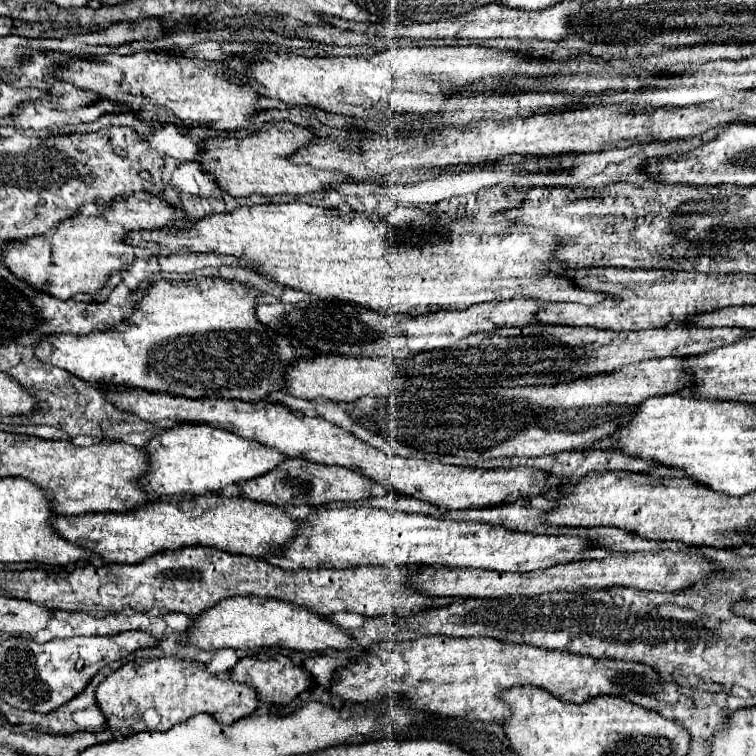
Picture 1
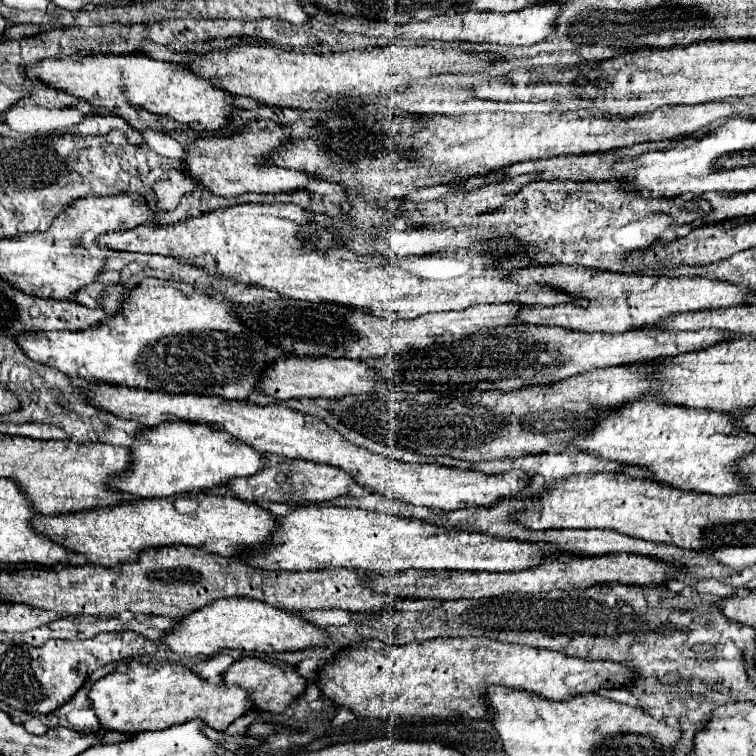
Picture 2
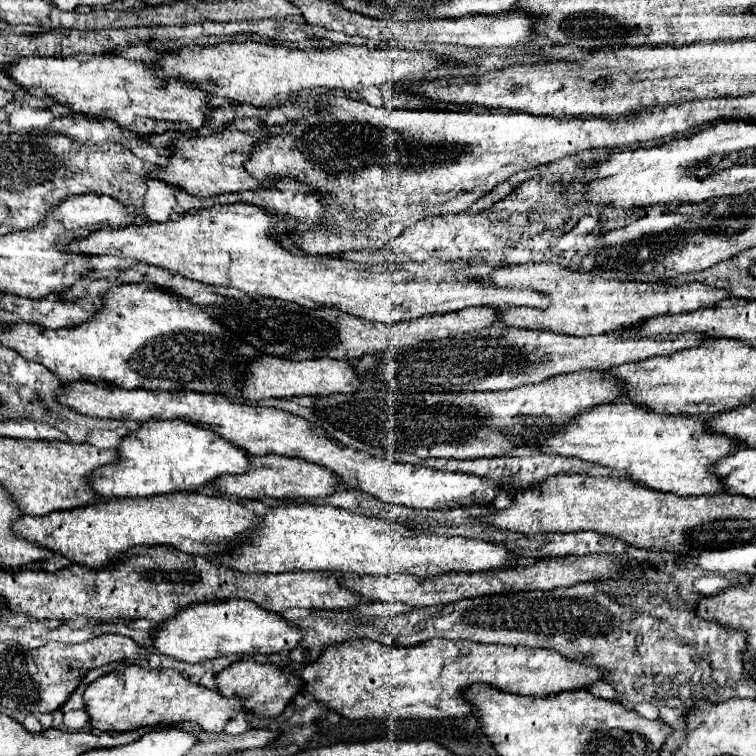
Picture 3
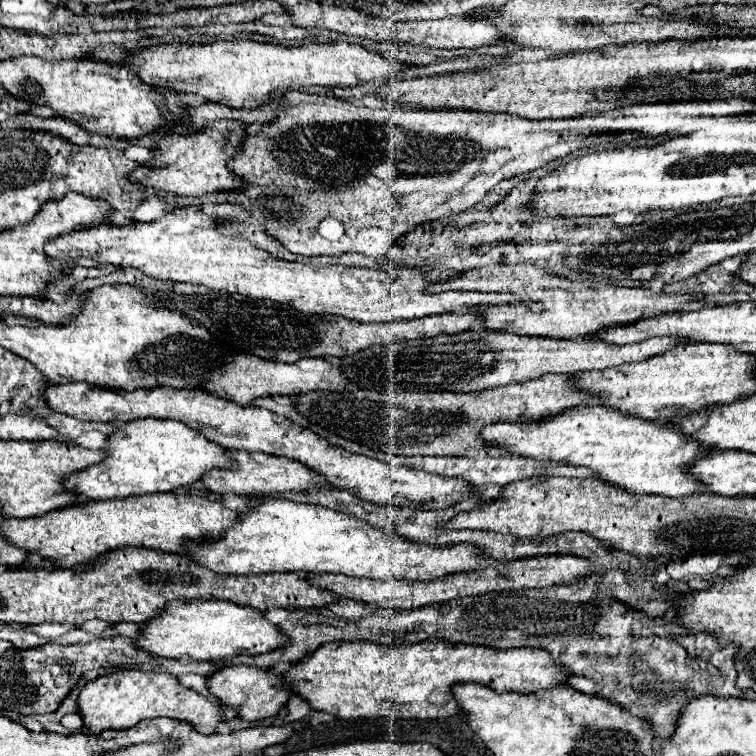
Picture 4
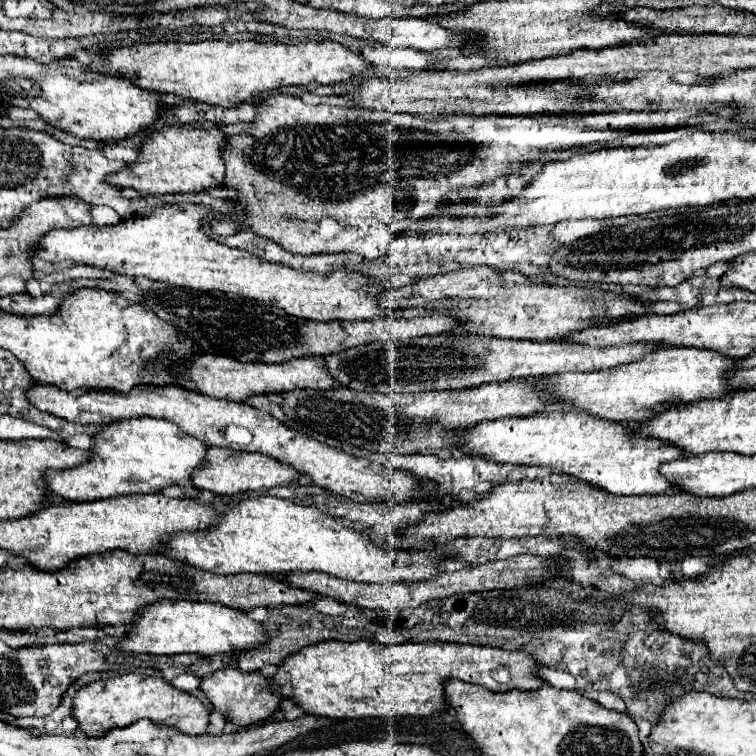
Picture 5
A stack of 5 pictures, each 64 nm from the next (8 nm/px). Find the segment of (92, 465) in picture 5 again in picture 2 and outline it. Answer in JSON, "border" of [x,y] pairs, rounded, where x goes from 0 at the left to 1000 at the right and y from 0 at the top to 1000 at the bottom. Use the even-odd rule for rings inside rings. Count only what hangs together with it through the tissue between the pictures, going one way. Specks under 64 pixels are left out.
{"border":[[[217,558],[193,566],[180,577],[175,593],[177,614],[161,630],[148,632],[146,643],[185,659],[217,659],[233,653],[267,653],[278,646],[296,643],[299,638],[333,630],[352,616],[352,601],[339,598],[320,582],[288,571],[272,561],[254,558]]]}

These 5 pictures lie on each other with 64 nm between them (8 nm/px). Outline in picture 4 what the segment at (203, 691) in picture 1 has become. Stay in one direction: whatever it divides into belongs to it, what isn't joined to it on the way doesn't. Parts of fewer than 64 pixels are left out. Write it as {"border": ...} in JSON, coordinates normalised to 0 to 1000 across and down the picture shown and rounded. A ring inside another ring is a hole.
{"border":[[[153,886],[143,894],[132,894],[114,905],[103,921],[106,944],[111,960],[122,971],[132,971],[138,966],[164,966],[175,963],[196,950],[230,950],[251,955],[262,968],[280,971],[286,960],[294,955],[296,934],[286,929],[286,923],[267,921],[254,910],[238,905],[238,899],[222,889],[188,889],[188,886]]]}

